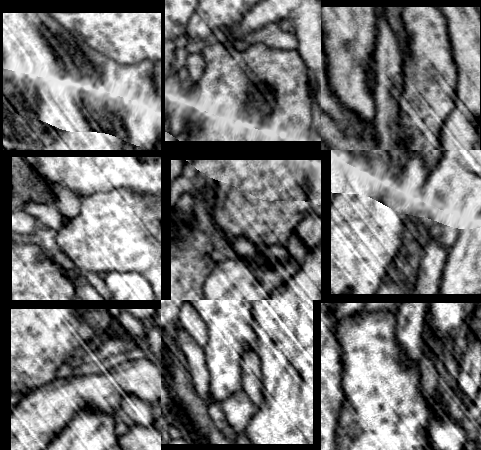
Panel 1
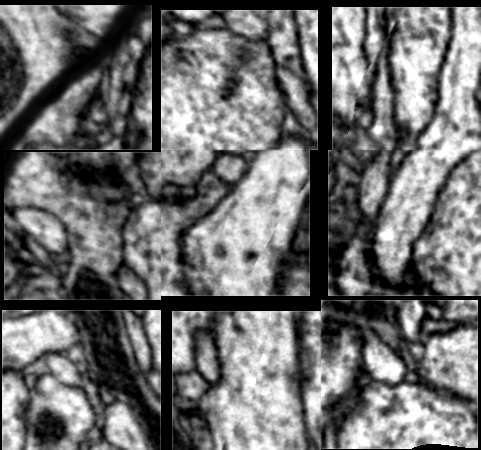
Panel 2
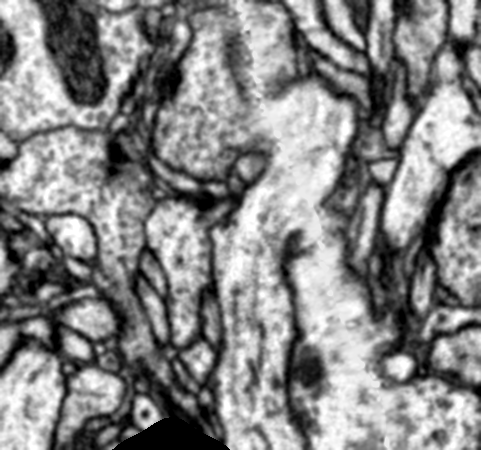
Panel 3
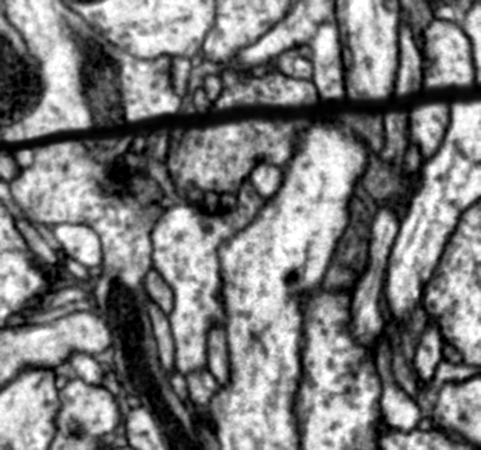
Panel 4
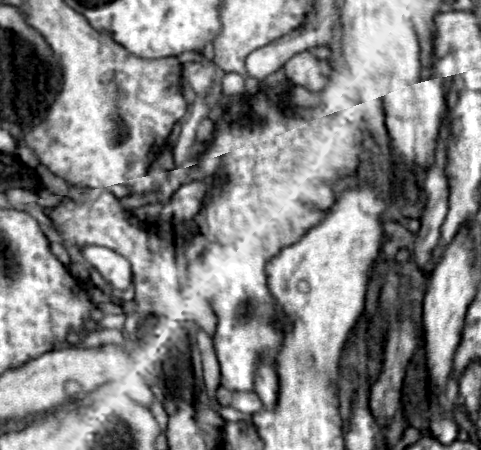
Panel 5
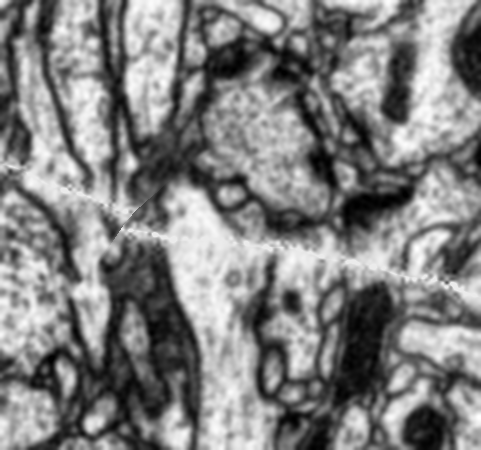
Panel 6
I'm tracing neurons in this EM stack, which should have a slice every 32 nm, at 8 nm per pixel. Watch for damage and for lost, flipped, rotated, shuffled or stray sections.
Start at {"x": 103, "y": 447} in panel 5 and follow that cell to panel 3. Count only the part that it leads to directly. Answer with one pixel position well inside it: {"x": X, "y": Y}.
{"x": 92, "y": 394}

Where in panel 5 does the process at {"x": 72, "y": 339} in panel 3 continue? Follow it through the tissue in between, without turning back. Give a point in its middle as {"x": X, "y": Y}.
{"x": 139, "y": 392}

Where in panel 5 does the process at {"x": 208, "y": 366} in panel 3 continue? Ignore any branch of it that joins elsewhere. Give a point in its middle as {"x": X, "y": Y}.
{"x": 248, "y": 404}

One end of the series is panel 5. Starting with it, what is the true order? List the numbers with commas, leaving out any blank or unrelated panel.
5, 6, 2, 4, 1, 3

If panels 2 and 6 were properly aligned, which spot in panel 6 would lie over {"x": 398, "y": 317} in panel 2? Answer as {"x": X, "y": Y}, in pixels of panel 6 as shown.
{"x": 80, "y": 370}

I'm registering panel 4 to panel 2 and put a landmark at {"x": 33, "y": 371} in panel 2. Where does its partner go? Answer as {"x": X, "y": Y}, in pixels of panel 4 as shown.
{"x": 61, "y": 373}

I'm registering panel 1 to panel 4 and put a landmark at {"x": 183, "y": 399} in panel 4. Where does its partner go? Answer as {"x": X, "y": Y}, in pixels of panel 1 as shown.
{"x": 221, "y": 426}

